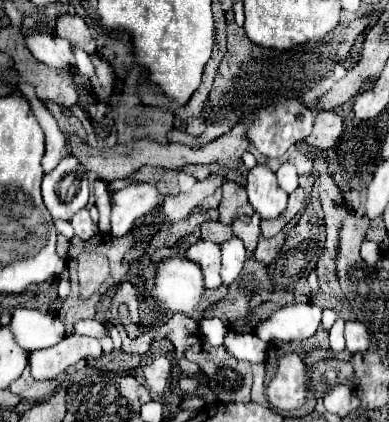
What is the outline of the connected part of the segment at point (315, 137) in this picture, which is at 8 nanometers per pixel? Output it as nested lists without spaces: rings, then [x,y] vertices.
[[[319,112],[315,116],[313,132],[305,138],[305,142],[319,150],[327,150],[337,142],[341,130],[343,130],[343,120],[335,112]]]

